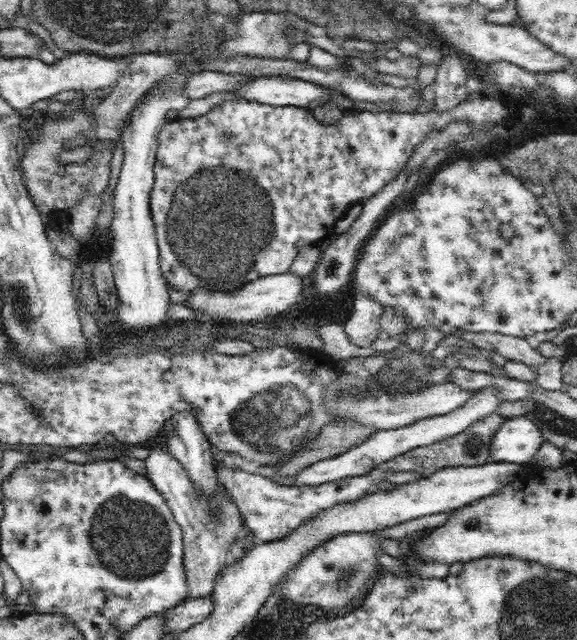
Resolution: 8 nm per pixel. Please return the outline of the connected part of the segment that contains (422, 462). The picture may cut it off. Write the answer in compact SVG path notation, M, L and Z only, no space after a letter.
M496 410L490 411L486 416L474 420L468 428L453 434L441 441L427 445L417 446L404 454L400 454L385 462L389 472L404 472L404 474L416 474L426 477L440 469L455 468L458 466L482 466L488 464L488 445L492 435L500 428L504 418Z

